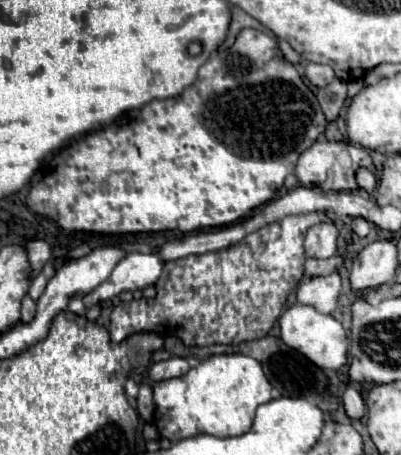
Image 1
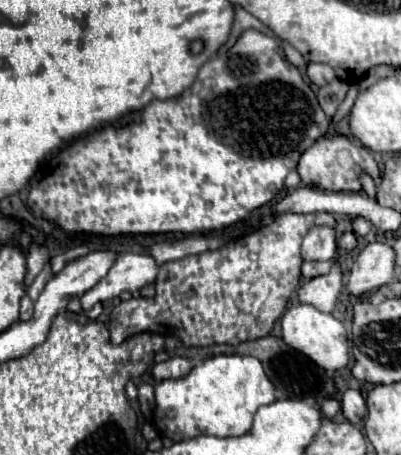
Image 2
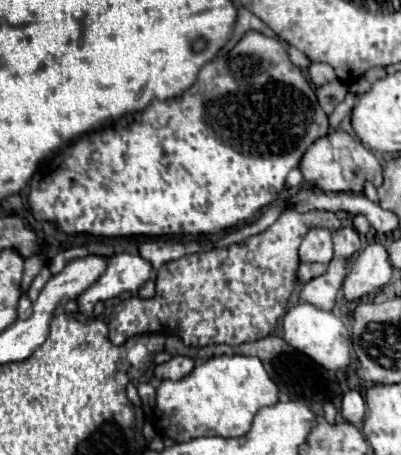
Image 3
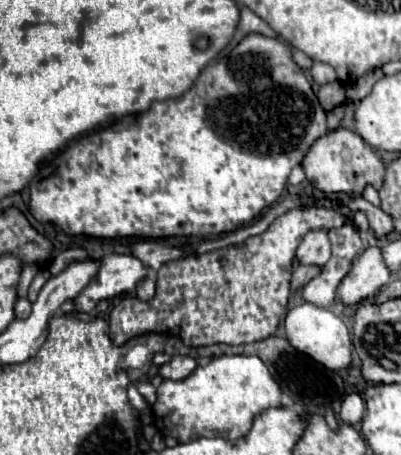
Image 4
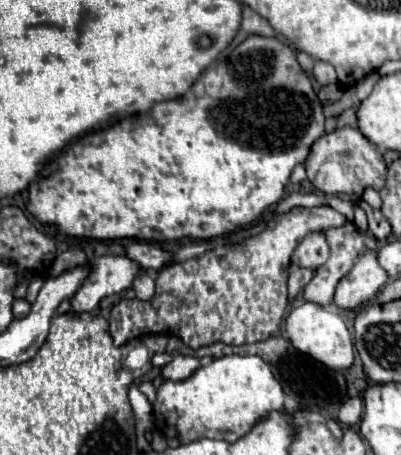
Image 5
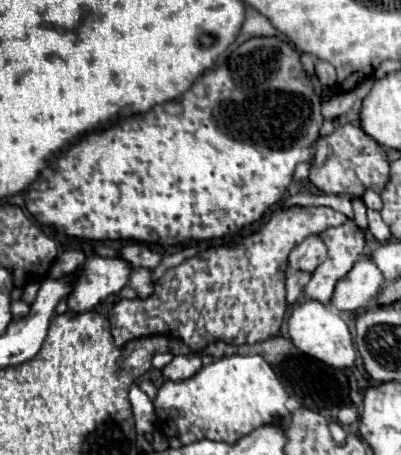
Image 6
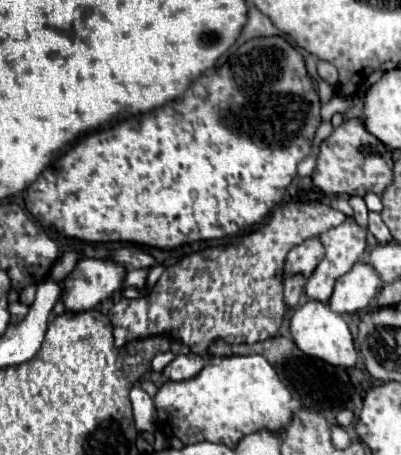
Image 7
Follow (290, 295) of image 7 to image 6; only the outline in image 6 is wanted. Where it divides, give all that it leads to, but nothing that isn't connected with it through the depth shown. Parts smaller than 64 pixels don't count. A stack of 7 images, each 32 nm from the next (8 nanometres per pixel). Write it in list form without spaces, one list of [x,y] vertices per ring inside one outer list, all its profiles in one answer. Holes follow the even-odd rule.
[[[288,270],[286,272],[286,302],[292,306],[300,298],[304,286],[308,284],[310,274],[300,272],[300,270]]]

